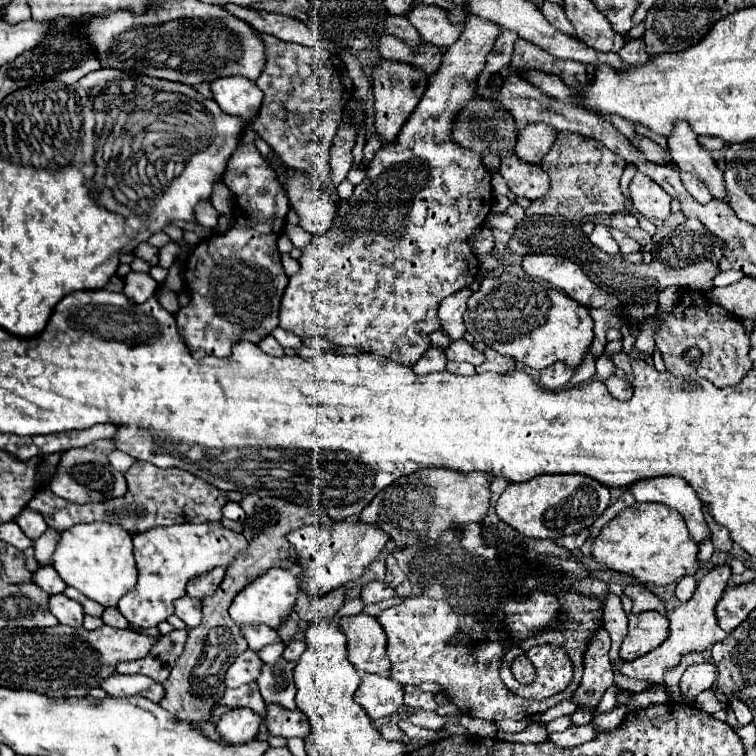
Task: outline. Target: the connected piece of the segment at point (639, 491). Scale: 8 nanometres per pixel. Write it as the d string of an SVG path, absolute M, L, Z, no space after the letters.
M656 477L656 479L638 481L630 487L630 491L640 503L654 501L654 503L662 503L666 507L676 509L684 517L690 537L696 543L702 543L704 539L712 535L706 525L700 499L696 497L694 489L686 485L682 477Z

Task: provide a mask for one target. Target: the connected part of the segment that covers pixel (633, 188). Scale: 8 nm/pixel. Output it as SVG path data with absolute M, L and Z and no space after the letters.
M636 173L630 183L630 195L634 199L634 209L640 215L652 221L662 221L670 215L672 197L650 177Z

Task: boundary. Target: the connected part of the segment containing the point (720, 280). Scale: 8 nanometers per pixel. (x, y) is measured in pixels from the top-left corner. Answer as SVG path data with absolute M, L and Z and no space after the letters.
M730 269L730 271L718 273L718 275L714 277L714 281L712 281L712 287L732 285L732 283L736 283L736 281L738 281L738 279L742 279L742 277L744 277L744 273L740 273L740 271L734 271L734 269Z

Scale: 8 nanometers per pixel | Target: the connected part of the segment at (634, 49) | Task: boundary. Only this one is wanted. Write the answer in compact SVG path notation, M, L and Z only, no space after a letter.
M628 39L626 45L622 47L622 51L618 53L622 57L622 61L632 67L632 65L640 65L640 63L648 63L648 53L644 51L644 41L642 39Z

